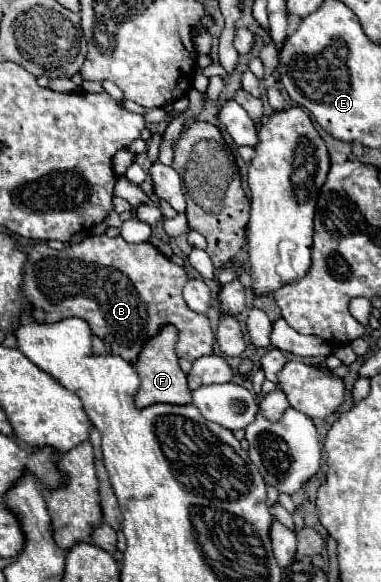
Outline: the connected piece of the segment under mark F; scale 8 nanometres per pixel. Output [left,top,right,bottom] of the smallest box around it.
[133,324,191,408]

